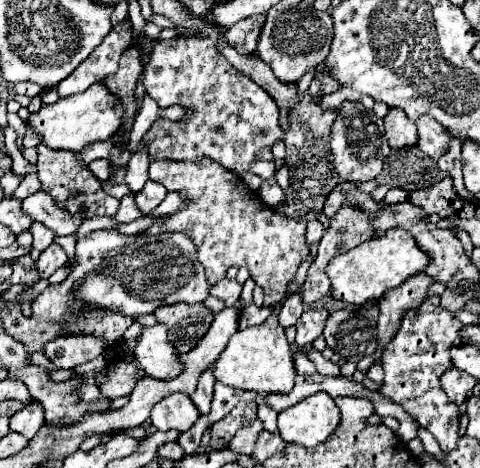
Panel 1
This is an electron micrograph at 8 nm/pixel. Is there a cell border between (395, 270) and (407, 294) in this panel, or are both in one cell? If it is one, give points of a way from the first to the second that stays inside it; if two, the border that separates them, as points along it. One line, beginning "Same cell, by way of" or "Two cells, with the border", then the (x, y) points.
Two cells, with the border (377, 300), (380, 300), (384, 293), (399, 288), (407, 280), (411, 280), (413, 276), (419, 276), (420, 273), (424, 272)

